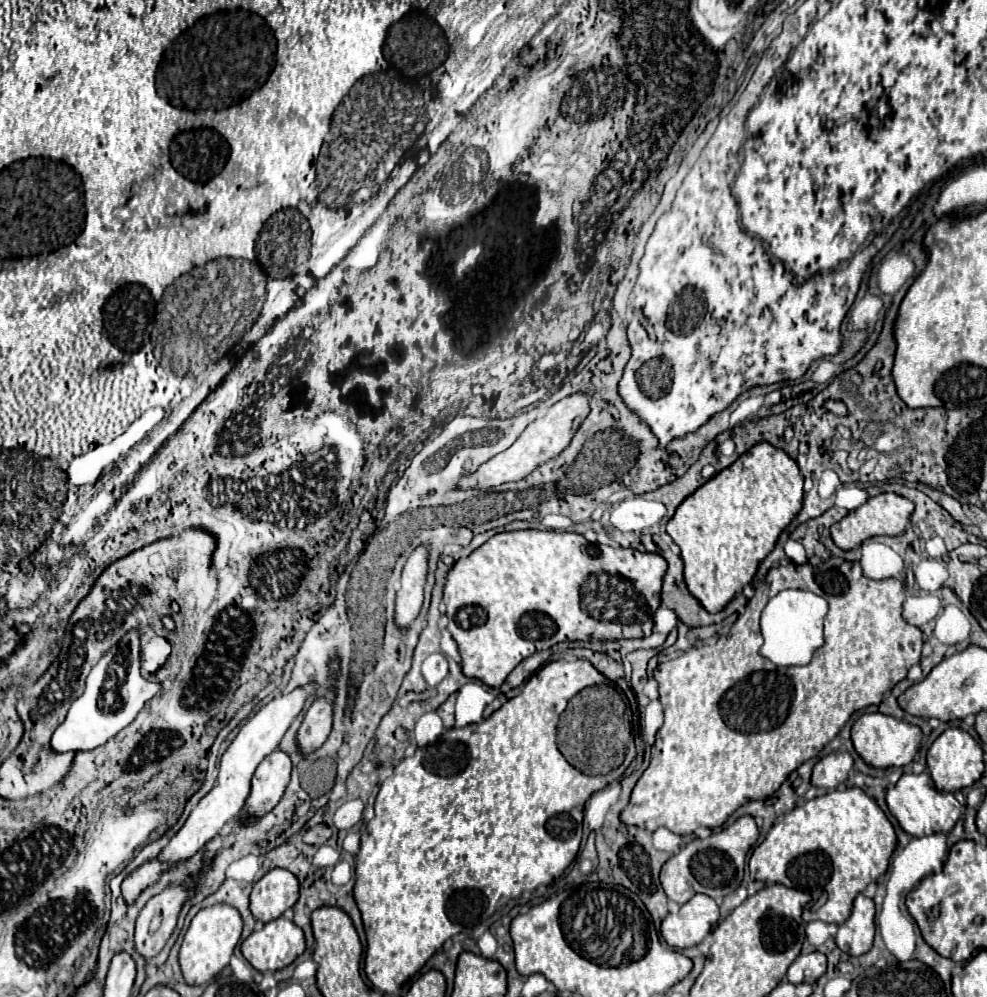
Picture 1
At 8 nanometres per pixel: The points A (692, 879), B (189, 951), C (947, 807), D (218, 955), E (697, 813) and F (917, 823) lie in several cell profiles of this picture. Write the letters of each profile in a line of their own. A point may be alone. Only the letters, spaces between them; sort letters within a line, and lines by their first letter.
A
B D
C F
E

